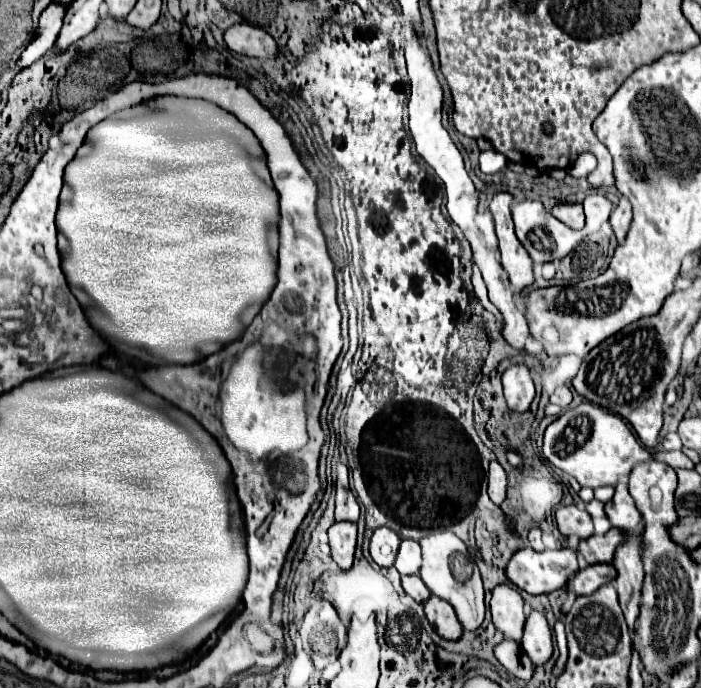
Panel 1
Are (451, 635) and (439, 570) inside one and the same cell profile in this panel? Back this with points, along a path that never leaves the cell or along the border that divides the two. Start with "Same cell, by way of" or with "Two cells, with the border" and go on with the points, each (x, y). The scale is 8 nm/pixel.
Two cells, with the border (431, 595), (436, 595), (436, 597), (440, 597), (440, 599), (444, 599), (444, 601), (452, 605), (464, 632)

